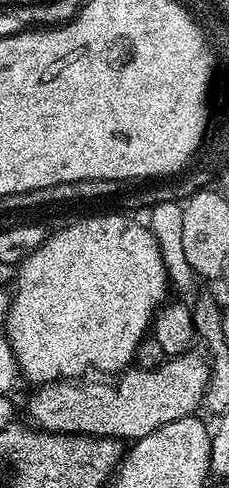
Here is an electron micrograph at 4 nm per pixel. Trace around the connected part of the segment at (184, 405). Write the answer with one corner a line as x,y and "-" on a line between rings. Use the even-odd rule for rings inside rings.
188,352
168,357
156,370
128,368
118,375
115,381
119,382
60,380
40,385
36,389
39,391
27,402
27,410
31,413
32,418
30,421
38,429
52,430
55,434
90,434
92,438
117,438
120,440
134,440
149,436
149,432
157,432
157,428
161,428
165,424
173,424
173,420
192,417
198,411
195,409
200,409
203,406
203,397
207,391
207,385
211,382
211,368
204,355
202,358
201,355
195,353

